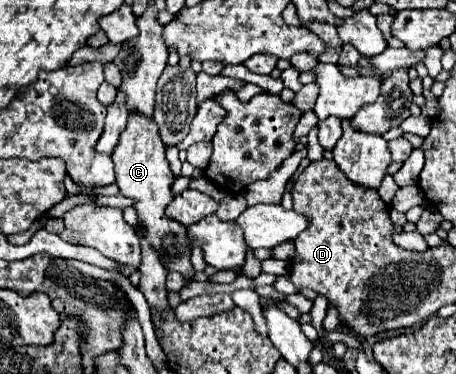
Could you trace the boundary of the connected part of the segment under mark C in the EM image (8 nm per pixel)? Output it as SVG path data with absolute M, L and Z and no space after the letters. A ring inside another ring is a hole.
M131 113L127 119L125 131L119 135L119 141L113 151L113 163L115 163L115 175L117 175L117 185L121 189L121 195L135 199L135 209L139 215L139 229L143 229L145 237L153 241L153 247L159 249L161 257L161 237L175 233L175 243L177 249L181 249L181 257L175 259L165 259L163 265L167 271L179 271L185 277L193 281L195 269L191 267L189 261L189 249L187 249L187 237L185 237L185 227L179 225L173 219L165 217L165 207L173 199L171 195L171 185L175 181L169 163L165 159L165 145L161 145L159 129L151 117L145 117L141 113Z

